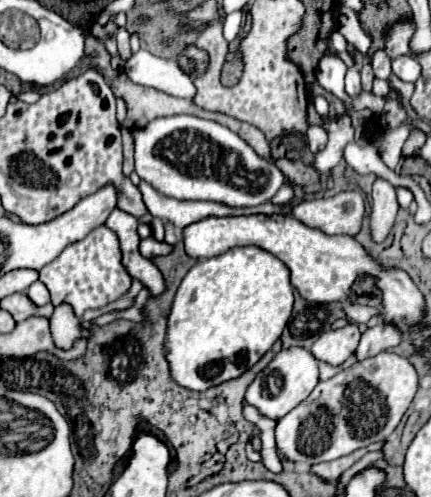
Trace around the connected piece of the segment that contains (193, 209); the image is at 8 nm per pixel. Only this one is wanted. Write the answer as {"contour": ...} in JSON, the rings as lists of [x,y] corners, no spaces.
{"contour":[[[140,182],[140,192],[144,198],[146,208],[152,216],[160,220],[172,222],[178,230],[182,226],[190,226],[190,222],[200,222],[202,218],[210,218],[214,214],[216,218],[226,218],[230,214],[282,214],[292,216],[290,208],[276,206],[272,202],[264,202],[262,206],[250,206],[250,208],[234,208],[234,206],[222,206],[220,202],[190,202],[190,200],[174,200],[158,194],[148,182]]]}

